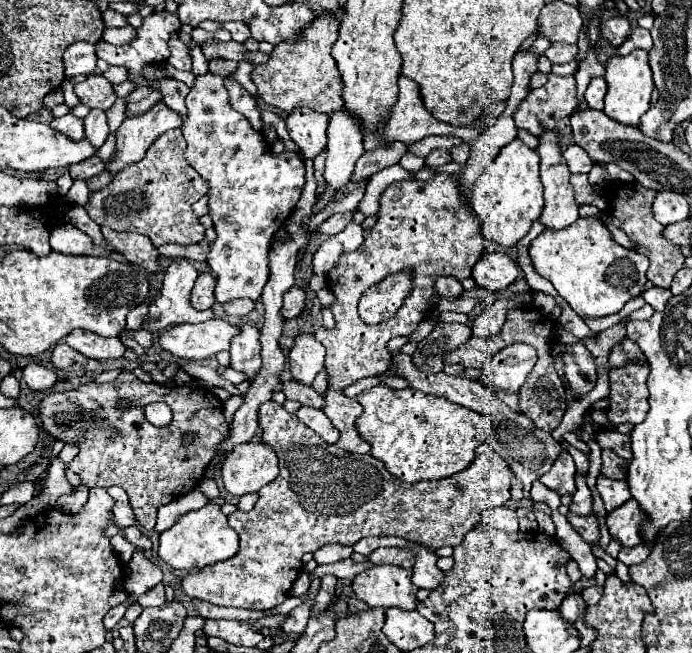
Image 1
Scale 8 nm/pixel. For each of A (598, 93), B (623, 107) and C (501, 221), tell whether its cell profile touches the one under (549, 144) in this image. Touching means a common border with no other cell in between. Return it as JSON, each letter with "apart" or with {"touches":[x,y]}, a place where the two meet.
{"A":"apart","B":"apart","C":{"touches":[540,181]}}

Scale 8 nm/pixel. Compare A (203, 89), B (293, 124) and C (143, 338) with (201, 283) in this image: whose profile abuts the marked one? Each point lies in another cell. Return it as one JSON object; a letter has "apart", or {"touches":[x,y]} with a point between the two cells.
{"A":{"touches":[214,288]},"B":"apart","C":"apart"}

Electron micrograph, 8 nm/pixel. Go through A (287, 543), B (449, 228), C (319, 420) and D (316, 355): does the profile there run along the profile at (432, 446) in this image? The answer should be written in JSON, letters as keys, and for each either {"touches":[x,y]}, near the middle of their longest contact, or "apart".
{"A":{"touches":[418,480]},"B":{"touches":[355,425]},"C":"apart","D":"apart"}

